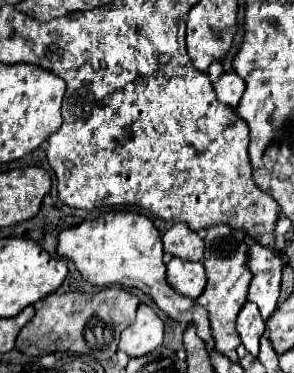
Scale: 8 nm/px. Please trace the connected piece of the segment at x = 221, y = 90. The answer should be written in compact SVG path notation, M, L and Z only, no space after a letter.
M227 72L213 84L213 88L215 88L215 92L223 104L237 108L239 98L245 92L245 82L235 72Z

